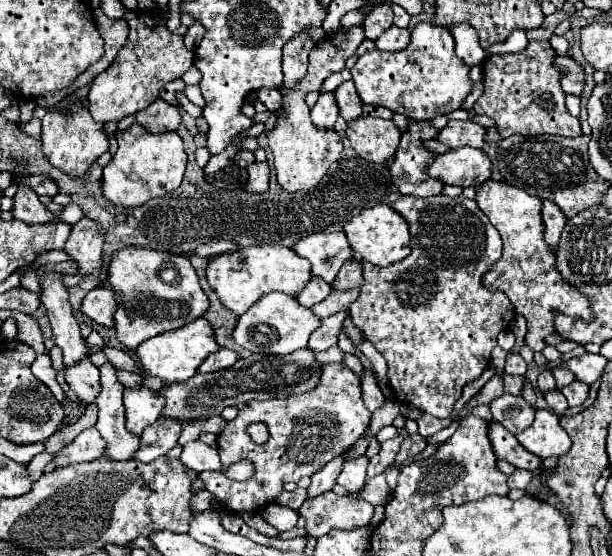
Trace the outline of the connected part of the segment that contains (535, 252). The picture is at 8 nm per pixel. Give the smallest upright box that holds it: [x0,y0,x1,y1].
[476,179,594,351]

